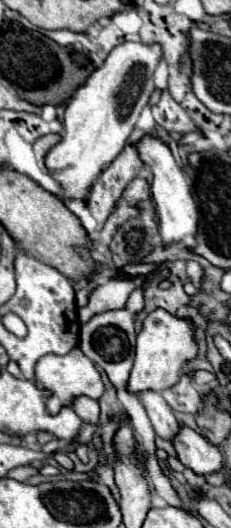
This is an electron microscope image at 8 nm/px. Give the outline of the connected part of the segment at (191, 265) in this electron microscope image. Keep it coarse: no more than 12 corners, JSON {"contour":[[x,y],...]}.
{"contour":[[186,260],[188,278],[200,290],[204,268],[194,260]]}

